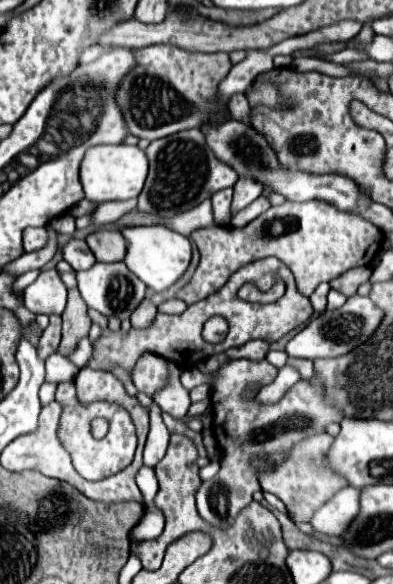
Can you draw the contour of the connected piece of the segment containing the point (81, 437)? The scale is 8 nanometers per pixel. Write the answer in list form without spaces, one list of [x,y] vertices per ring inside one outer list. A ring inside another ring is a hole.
[[[74,381],[58,383],[56,389],[56,401],[62,405],[62,417],[60,417],[60,427],[58,427],[58,439],[64,445],[64,449],[70,453],[72,463],[76,471],[88,479],[88,481],[100,481],[104,477],[110,477],[124,467],[132,463],[134,449],[136,449],[136,433],[134,433],[134,423],[128,415],[128,411],[110,401],[92,401],[92,403],[80,403],[76,397],[76,387]],[[94,417],[104,417],[110,423],[110,431],[104,439],[94,439],[90,435],[90,421]]]

